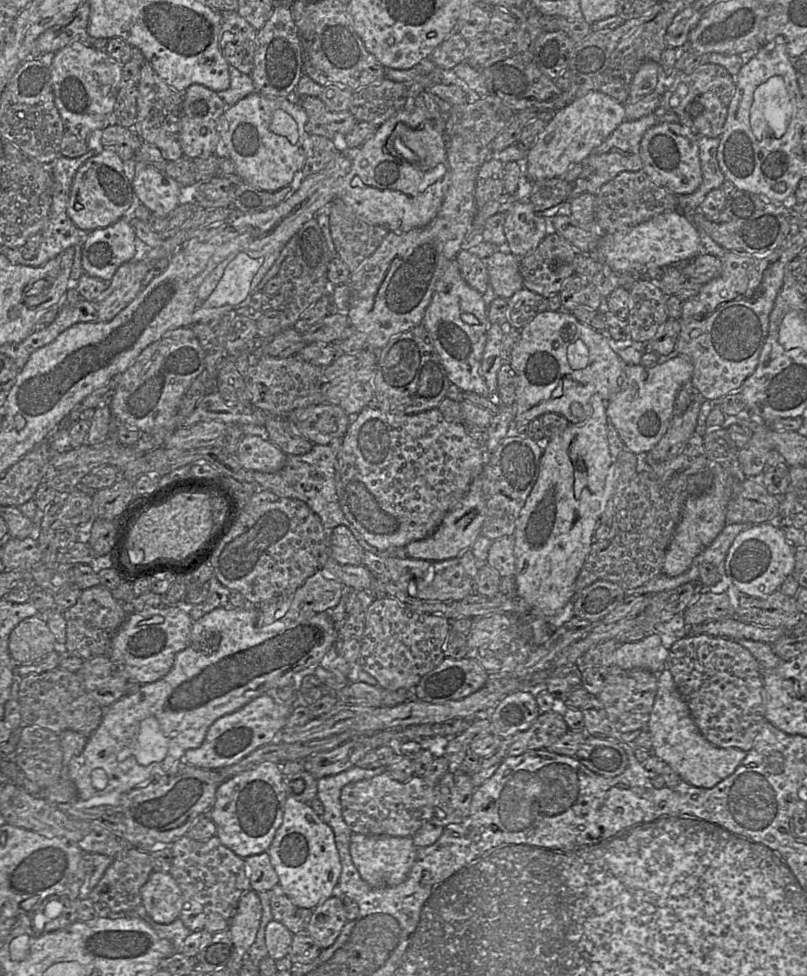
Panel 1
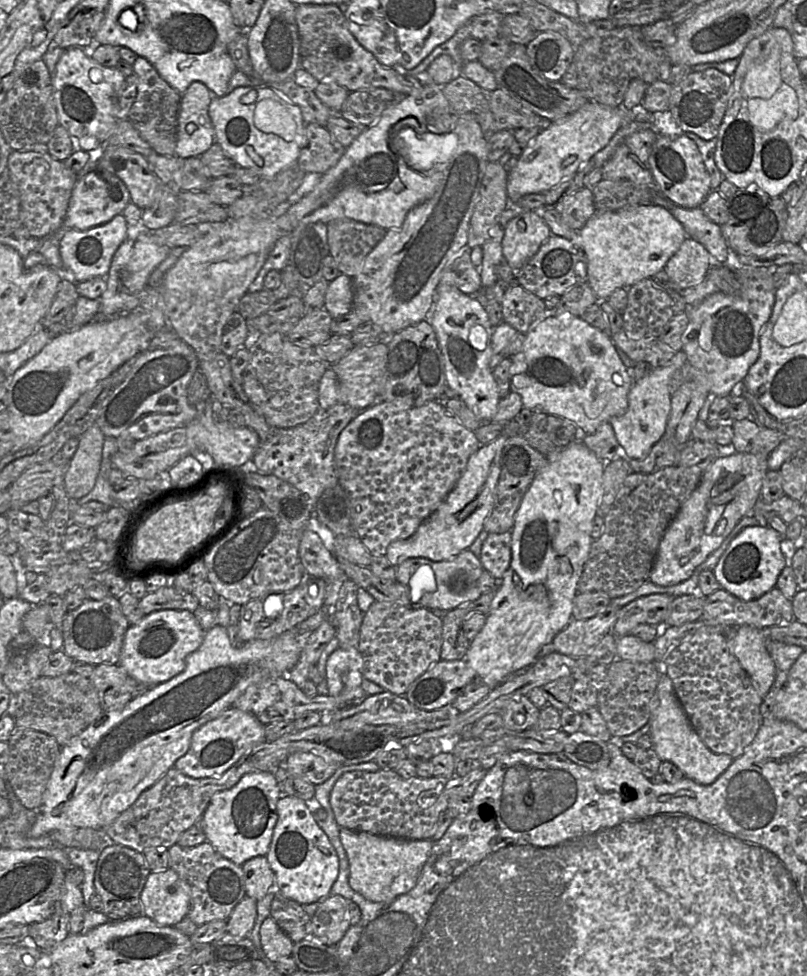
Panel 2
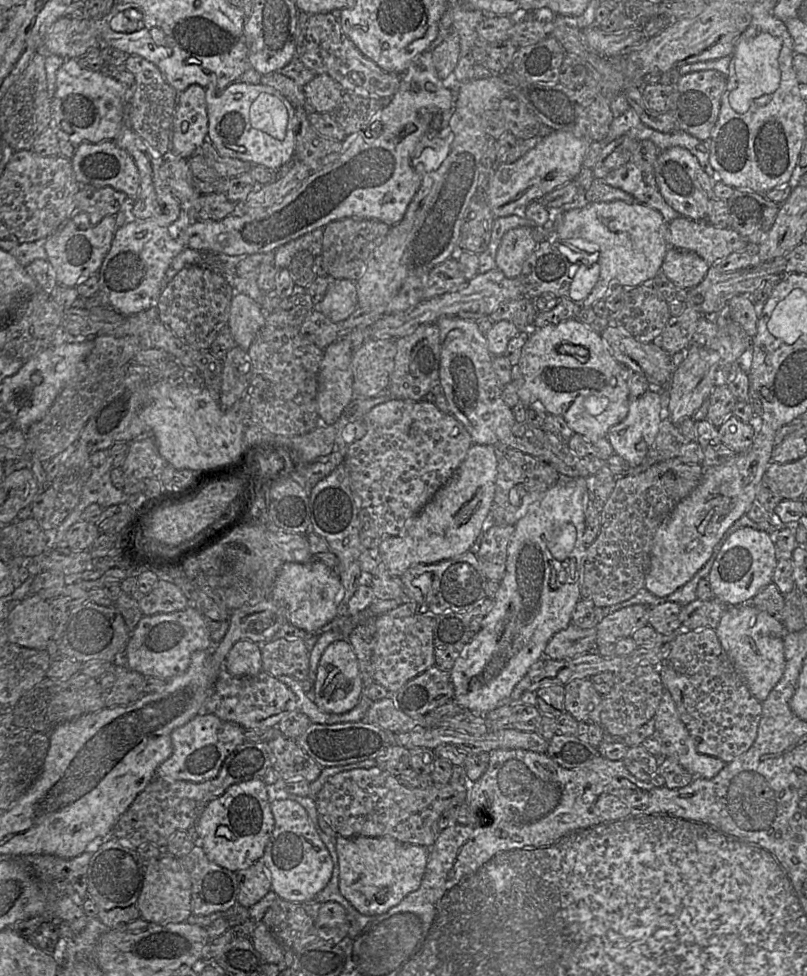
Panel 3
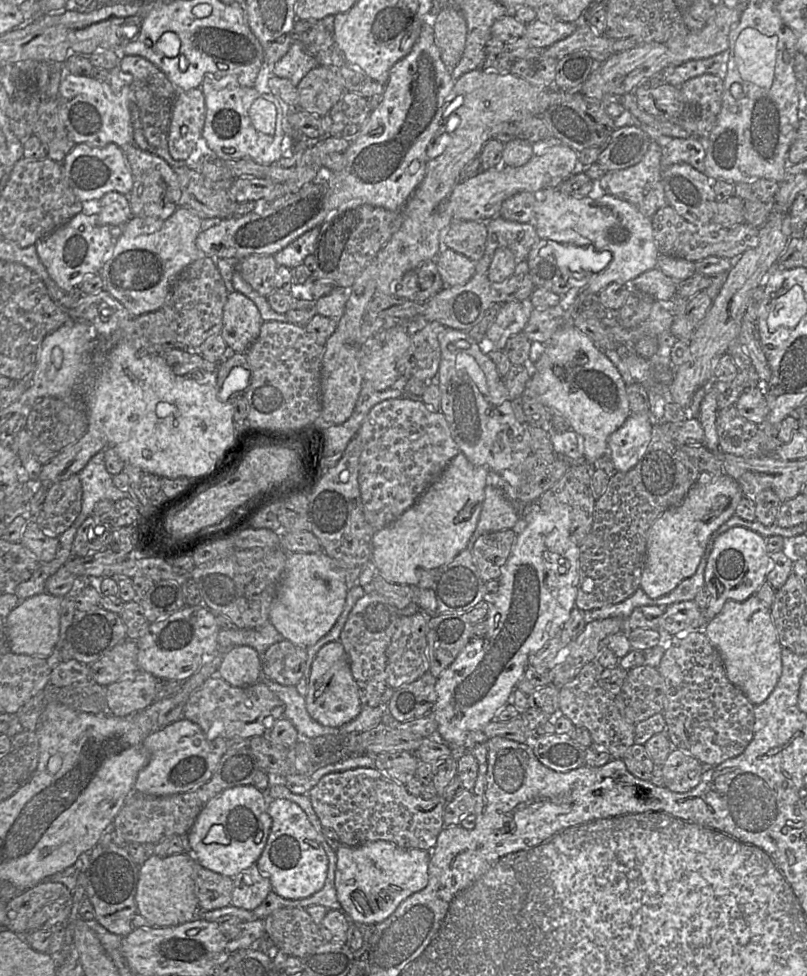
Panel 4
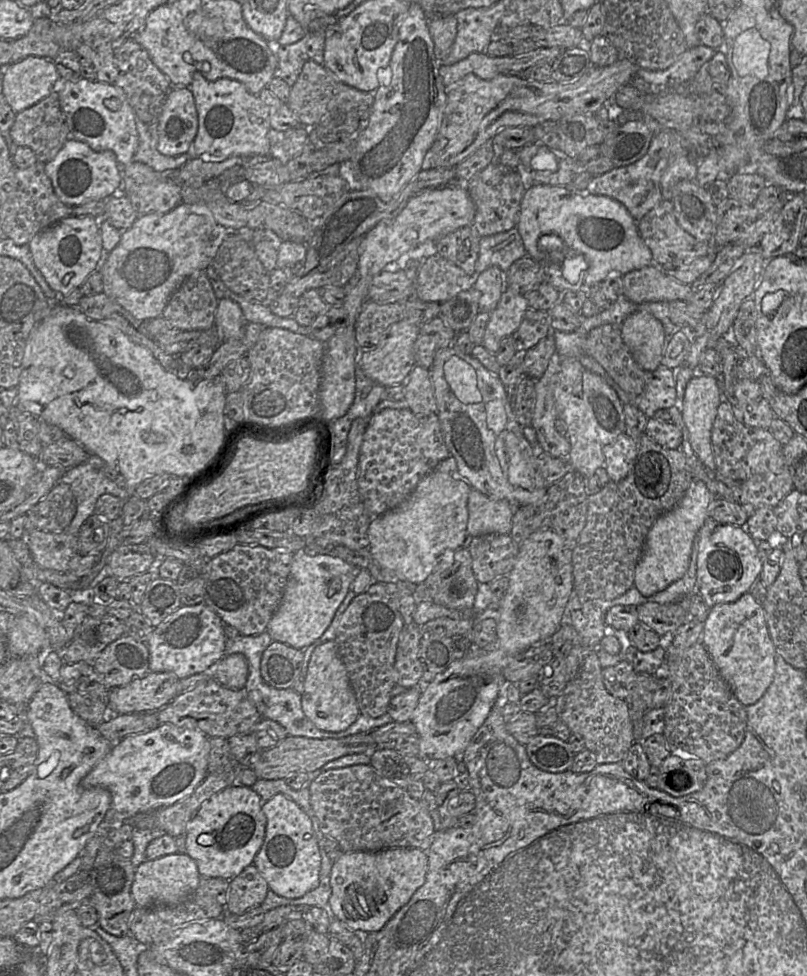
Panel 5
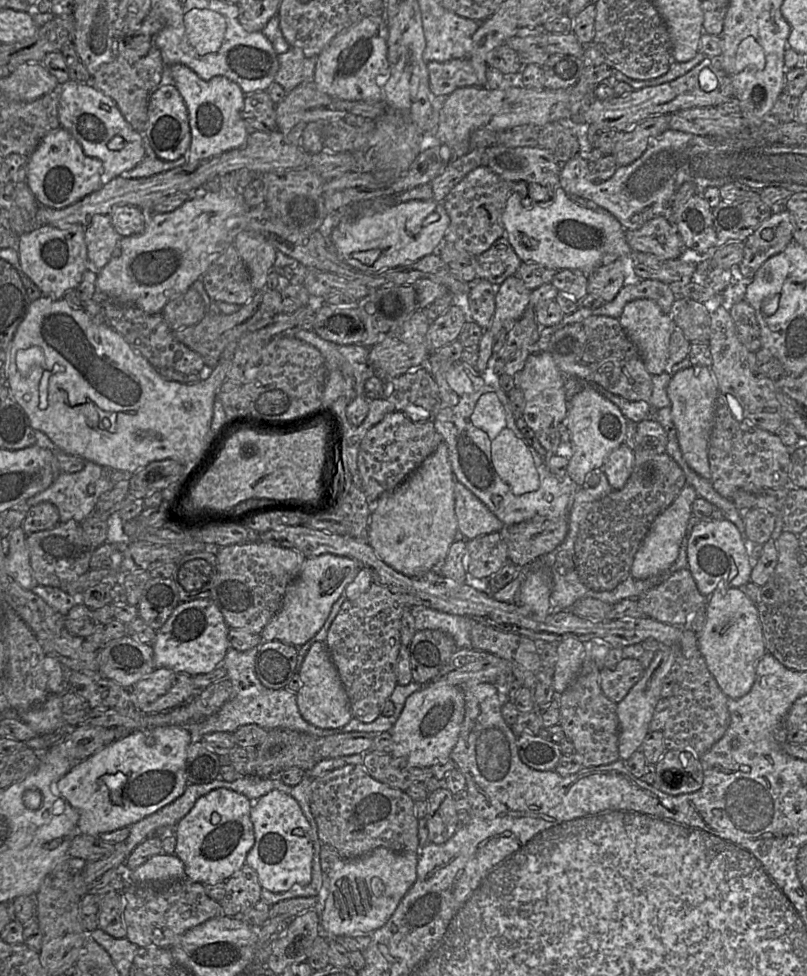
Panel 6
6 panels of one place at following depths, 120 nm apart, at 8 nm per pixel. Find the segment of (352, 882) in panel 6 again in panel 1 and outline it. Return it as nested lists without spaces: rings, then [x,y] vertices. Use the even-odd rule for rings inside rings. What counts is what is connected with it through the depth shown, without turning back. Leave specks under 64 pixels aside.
[[[353,833],[350,839],[352,861],[362,879],[374,888],[402,884],[415,862],[417,849],[411,837]]]

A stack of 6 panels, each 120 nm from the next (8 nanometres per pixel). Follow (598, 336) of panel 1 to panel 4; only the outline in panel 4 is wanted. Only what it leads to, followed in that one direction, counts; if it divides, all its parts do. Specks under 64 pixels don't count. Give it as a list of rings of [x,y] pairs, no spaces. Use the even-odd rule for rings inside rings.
[[[569,322],[561,325],[545,343],[532,342],[529,365],[538,400],[551,412],[559,413],[567,419],[571,430],[581,439],[583,459],[595,463],[607,456],[608,437],[621,427],[630,415],[627,386],[612,361],[588,336]],[[580,354],[585,354],[588,358],[584,365],[577,365]]]

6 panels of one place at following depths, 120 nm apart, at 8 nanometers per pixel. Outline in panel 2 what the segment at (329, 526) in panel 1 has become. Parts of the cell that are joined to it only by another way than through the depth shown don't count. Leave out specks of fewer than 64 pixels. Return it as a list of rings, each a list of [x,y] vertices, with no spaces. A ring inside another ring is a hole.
[[[339,405],[327,412],[318,412],[306,423],[292,428],[270,428],[266,440],[260,440],[251,461],[251,469],[262,475],[274,475],[295,486],[307,501],[311,512],[309,528],[319,530],[320,524],[314,514],[323,492],[339,484],[335,469],[335,447],[343,429],[360,411]]]

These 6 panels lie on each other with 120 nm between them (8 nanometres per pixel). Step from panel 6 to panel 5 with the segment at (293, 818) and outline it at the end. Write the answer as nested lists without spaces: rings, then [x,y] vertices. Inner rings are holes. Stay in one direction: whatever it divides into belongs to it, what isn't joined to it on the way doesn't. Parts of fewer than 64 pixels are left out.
[[[280,793],[267,801],[262,800],[261,810],[267,820],[265,836],[252,865],[257,868],[269,889],[275,894],[285,898],[299,898],[319,885],[321,855],[311,820],[291,798]]]

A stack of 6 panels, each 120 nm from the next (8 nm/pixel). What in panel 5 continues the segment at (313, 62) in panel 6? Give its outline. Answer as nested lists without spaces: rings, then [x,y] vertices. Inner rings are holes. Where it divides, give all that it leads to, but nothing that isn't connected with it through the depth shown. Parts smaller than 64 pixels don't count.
[[[326,30],[308,31],[298,42],[280,45],[278,63],[274,76],[283,79],[292,87],[302,72],[303,66],[309,60],[324,65],[324,48]]]

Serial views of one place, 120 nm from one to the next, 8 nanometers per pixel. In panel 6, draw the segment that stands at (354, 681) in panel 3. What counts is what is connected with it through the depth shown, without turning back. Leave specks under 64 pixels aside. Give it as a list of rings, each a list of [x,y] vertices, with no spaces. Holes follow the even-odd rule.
[[[326,641],[312,645],[304,659],[300,677],[301,688],[296,696],[299,711],[304,720],[318,728],[340,729],[353,719],[350,700]]]

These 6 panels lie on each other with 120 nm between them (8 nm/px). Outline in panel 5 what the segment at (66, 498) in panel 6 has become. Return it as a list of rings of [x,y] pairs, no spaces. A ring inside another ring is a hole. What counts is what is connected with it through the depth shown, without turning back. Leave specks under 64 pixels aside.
[[[89,454],[86,462],[65,470],[59,480],[69,485],[75,497],[76,513],[65,530],[73,536],[77,536],[82,524],[94,514],[95,504],[101,495],[111,494],[122,500],[130,497],[127,490],[119,488],[103,474],[104,464],[100,457]]]

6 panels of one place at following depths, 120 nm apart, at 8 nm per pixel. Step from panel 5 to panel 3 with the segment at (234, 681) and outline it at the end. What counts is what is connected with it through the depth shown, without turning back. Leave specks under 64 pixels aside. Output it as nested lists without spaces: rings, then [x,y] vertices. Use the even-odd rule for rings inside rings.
[[[241,640],[233,645],[224,662],[224,671],[233,677],[253,677],[262,670],[261,645]]]

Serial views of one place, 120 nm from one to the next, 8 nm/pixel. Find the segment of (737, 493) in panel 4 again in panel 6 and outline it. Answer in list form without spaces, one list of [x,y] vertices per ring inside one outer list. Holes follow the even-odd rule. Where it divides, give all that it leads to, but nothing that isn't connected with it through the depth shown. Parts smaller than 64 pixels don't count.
[[[685,485],[674,502],[653,522],[648,535],[635,555],[631,576],[636,579],[647,579],[668,569],[677,559],[680,544],[686,534],[692,517],[692,504],[698,495],[690,485]]]

